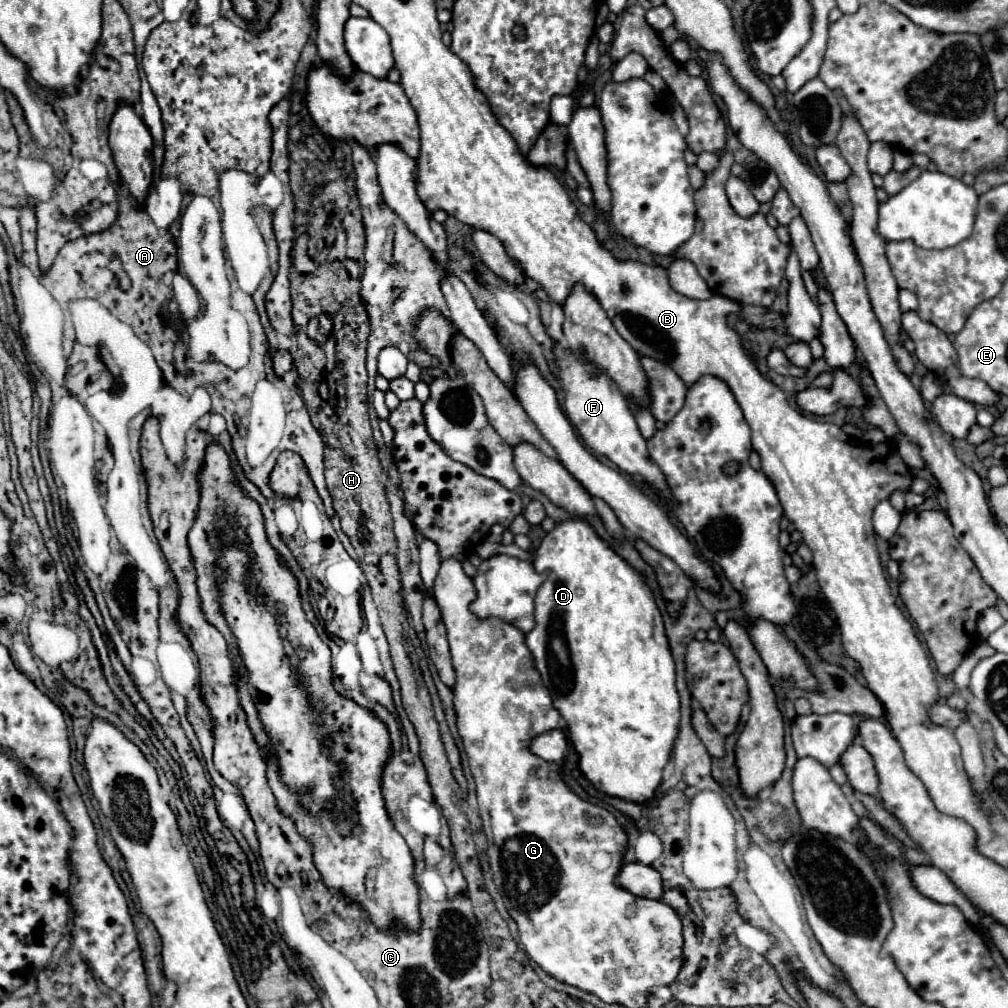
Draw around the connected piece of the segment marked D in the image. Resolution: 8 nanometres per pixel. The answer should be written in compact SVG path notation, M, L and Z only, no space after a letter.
M569 519L565 523L559 523L551 533L547 533L545 539L541 541L539 549L535 551L533 565L535 565L537 573L547 573L547 577L535 595L535 629L525 635L525 643L527 643L529 651L533 653L535 669L539 671L543 685L551 693L553 707L559 711L561 719L567 725L569 741L579 755L579 771L587 777L587 781L595 789L603 789L611 797L627 799L631 803L645 803L647 799L651 799L651 795L655 795L655 791L663 779L663 769L669 763L675 739L679 735L679 721L681 721L679 695L675 689L675 663L673 663L669 643L665 637L663 619L655 605L651 589L645 585L643 577L635 569L631 569L629 563L625 563L619 555L615 555L613 549L609 547L609 543L601 541L595 535L595 531L589 527L589 523L583 519Z

